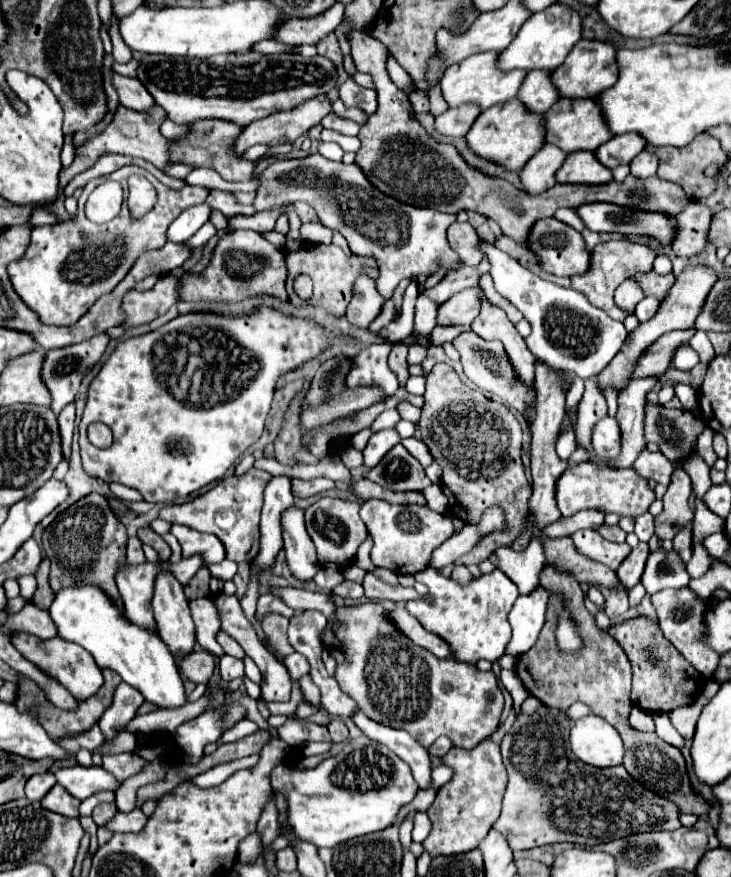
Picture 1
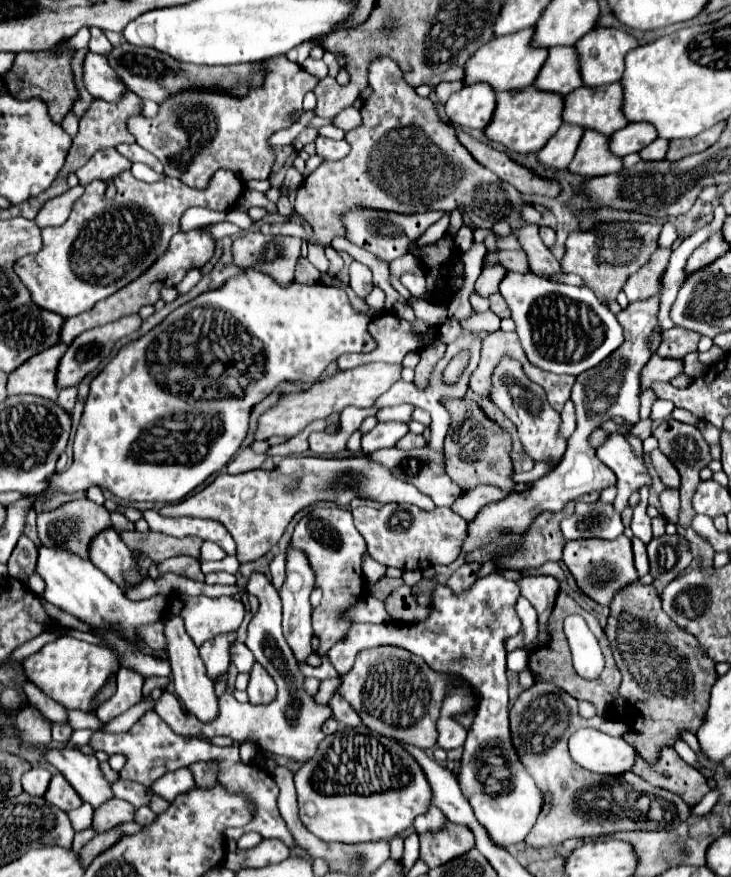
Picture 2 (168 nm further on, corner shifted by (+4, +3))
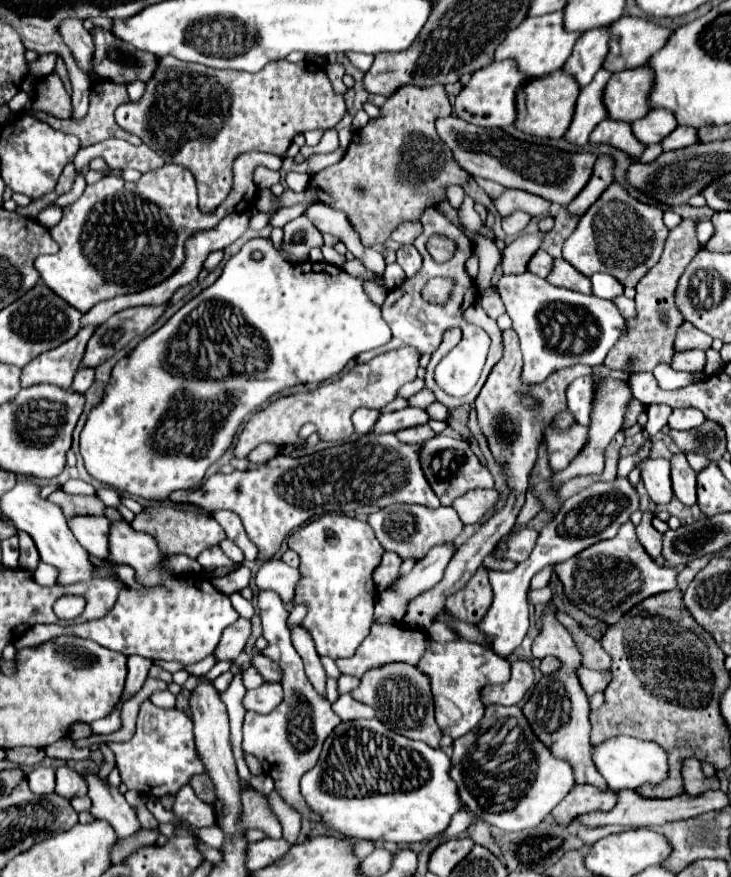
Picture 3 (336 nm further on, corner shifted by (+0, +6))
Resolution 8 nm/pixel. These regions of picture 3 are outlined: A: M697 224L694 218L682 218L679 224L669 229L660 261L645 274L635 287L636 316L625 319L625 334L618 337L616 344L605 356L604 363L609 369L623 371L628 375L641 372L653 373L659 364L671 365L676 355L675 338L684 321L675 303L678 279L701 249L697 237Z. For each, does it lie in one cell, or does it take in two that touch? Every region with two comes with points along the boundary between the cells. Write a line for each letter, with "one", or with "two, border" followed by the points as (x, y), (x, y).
A: one

